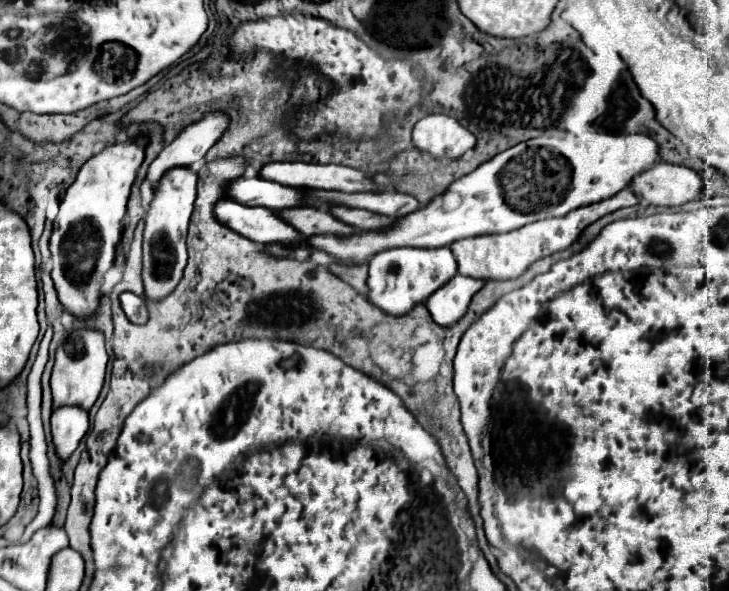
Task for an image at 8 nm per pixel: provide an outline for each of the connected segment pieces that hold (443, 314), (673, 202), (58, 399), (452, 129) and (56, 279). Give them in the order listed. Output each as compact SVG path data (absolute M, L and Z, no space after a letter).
M458 274L454 280L450 280L450 284L438 288L438 292L434 292L434 296L424 302L424 306L436 324L452 326L466 314L472 296L482 288L482 284L486 284L486 280Z
M658 162L634 176L630 190L652 206L680 206L704 192L704 180L696 170Z
M80 328L72 332L68 338L68 344L62 344L56 352L56 364L52 370L52 410L60 406L78 406L82 410L90 410L96 402L106 374L106 362L108 354L104 348L104 336L98 330L92 328Z
M430 114L416 122L412 144L418 150L430 152L434 158L456 160L464 152L474 148L476 138L472 132L462 128L458 120L446 114Z
M136 138L132 144L118 142L106 146L80 168L60 204L50 236L52 282L58 292L58 302L78 320L92 318L98 312L100 288L104 284L104 274L114 264L116 244L122 236L120 220L126 214L126 202L144 160L144 148L146 138Z

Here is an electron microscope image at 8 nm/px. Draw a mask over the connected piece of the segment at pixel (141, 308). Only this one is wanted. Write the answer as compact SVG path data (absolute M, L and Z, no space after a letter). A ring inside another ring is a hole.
M124 292L120 296L120 302L122 302L122 310L124 310L126 318L132 324L146 324L148 310L146 310L146 304L144 304L144 300L140 296L136 296L132 292Z

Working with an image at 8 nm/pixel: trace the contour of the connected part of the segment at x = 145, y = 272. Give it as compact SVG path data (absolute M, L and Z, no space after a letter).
M174 168L164 174L150 202L150 210L146 216L144 228L144 260L142 260L142 280L144 280L144 296L148 300L164 300L174 288L178 280L182 280L182 272L186 266L186 230L190 222L190 214L196 198L196 180L188 168Z

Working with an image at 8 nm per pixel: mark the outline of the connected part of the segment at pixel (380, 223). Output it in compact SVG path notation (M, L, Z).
M334 206L334 208L330 208L330 212L338 220L342 220L342 222L346 222L346 224L350 224L350 226L362 230L362 232L364 230L368 232L370 228L390 228L390 224L394 224L394 218L374 214L374 212L368 212L368 210L358 210L358 208L346 208L346 206L338 208L338 206Z

